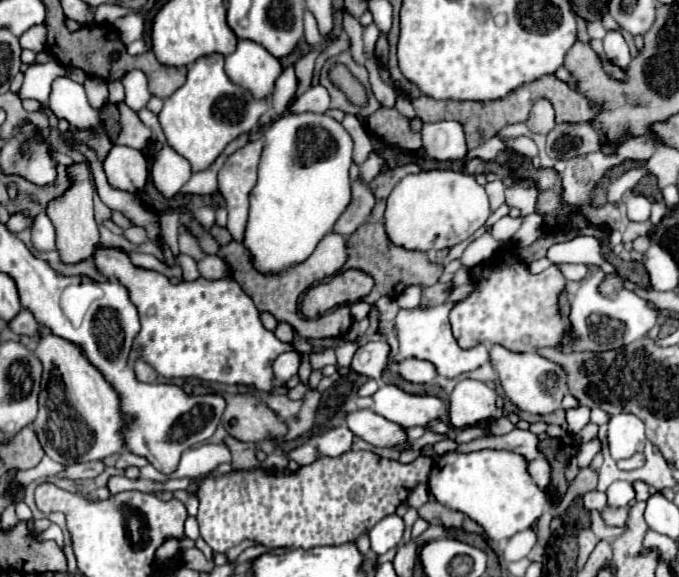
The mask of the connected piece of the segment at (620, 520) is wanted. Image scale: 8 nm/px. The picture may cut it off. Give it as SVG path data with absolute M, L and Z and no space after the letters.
M606 505L604 509L600 509L600 515L602 515L602 521L606 527L622 527L628 519L628 507L610 507Z

